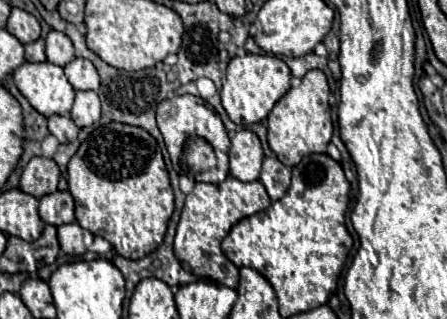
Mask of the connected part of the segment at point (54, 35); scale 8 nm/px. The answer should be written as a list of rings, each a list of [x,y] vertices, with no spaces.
[[[51,31],[45,39],[45,55],[47,61],[59,67],[65,67],[69,61],[75,59],[73,55],[73,45],[69,41],[69,37],[65,37],[65,33],[59,31]]]

